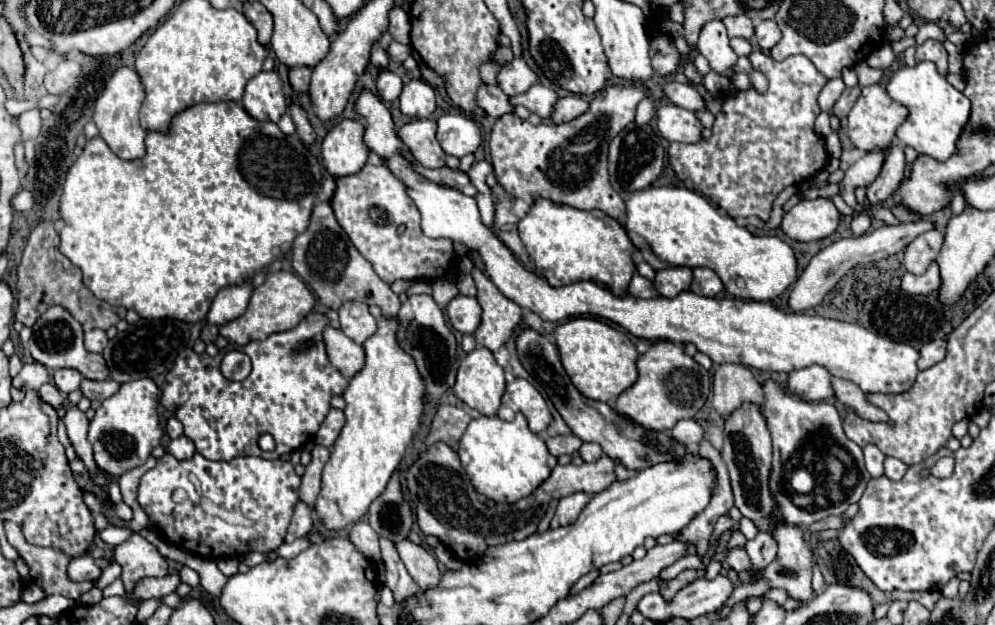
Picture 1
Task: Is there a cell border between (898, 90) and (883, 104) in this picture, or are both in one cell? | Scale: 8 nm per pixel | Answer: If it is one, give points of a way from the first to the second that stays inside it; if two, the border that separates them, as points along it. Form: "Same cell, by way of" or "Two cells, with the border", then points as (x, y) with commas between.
Two cells, with the border (883, 83), (888, 96), (908, 109), (908, 117), (896, 130), (896, 140)

